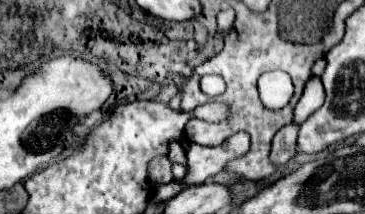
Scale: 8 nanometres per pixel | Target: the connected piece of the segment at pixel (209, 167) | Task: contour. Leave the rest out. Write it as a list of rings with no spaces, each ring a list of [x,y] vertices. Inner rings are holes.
[[[240,131],[224,142],[222,146],[206,147],[199,144],[184,144],[186,150],[186,176],[180,180],[184,186],[204,184],[216,172],[224,169],[224,164],[246,154],[251,140],[248,133]]]

